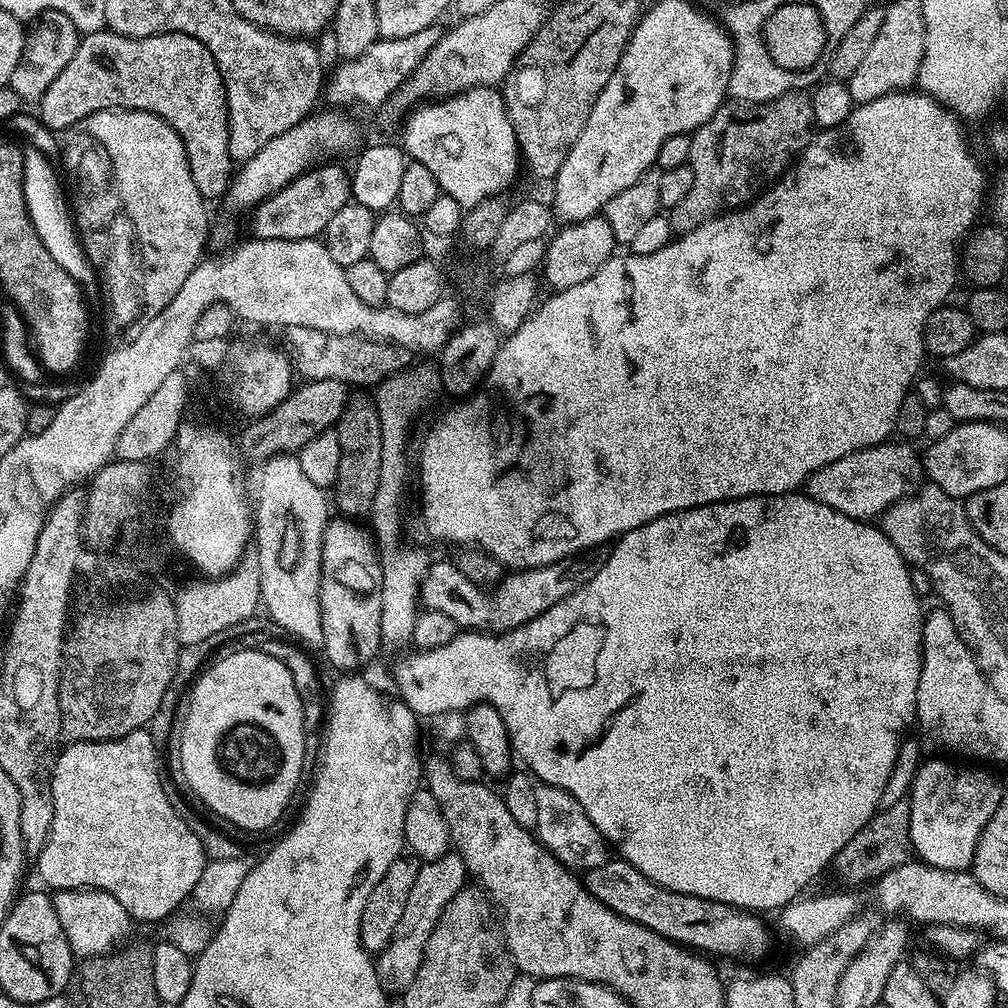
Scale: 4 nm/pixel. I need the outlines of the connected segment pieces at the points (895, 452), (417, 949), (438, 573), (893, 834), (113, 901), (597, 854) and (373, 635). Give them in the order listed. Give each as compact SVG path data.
M902 442L892 443L863 448L836 462L827 463L807 479L805 495L856 520L872 520L883 515L890 505L911 495L924 476L921 457L910 449L913 447Z
M450 850L442 858L420 864L418 878L414 878L410 898L406 901L406 910L398 922L398 930L394 930L394 938L390 938L384 951L374 960L376 973L385 993L403 993L410 982L414 982L414 974L418 974L418 966L422 966L422 958L426 954L426 942L430 942L430 934L434 934L434 926L438 926L442 910L446 910L450 898L454 898L458 890L466 887L468 879L466 862L462 862L462 858L454 850Z
M581 554L570 560L561 560L559 564L512 570L493 592L487 592L479 588L466 573L460 572L458 565L448 560L433 559L422 578L419 603L427 611L446 614L446 618L453 620L460 630L489 634L509 632L538 618L538 614L546 614L550 606L574 594L574 590L598 574L600 561L599 555Z
M903 799L894 802L894 806L880 808L868 819L866 826L862 826L862 830L858 830L858 834L854 834L854 838L850 838L836 855L834 869L837 878L848 884L864 884L867 880L875 882L890 870L909 863L911 852L910 806L907 799Z
M97 888L59 890L52 896L52 901L54 910L58 910L58 922L62 922L62 930L66 930L66 938L73 953L80 958L106 956L119 949L129 939L128 931L134 927L134 921L122 902L118 902L114 894L106 894Z
M537 783L535 787L540 824L534 829L534 835L544 849L573 870L587 870L605 864L610 859L610 845L598 830L598 826L590 822L590 814L582 810L582 802L578 802L578 798L570 793L549 784Z
M352 518L333 519L326 526L324 537L322 538L321 548L321 576L320 576L320 600L321 600L321 616L322 616L322 638L324 645L322 647L323 654L328 655L328 660L336 668L341 668L344 672L352 672L355 668L364 668L376 655L381 655L380 643L380 626L379 618L382 614L382 566L380 565L380 553L377 551L377 544L375 535L367 527L364 528L363 523L357 522Z

